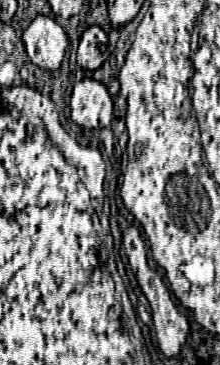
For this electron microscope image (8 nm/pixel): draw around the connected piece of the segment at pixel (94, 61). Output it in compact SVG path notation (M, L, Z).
M88 27L80 37L78 65L82 69L98 69L108 59L108 37L100 27Z

